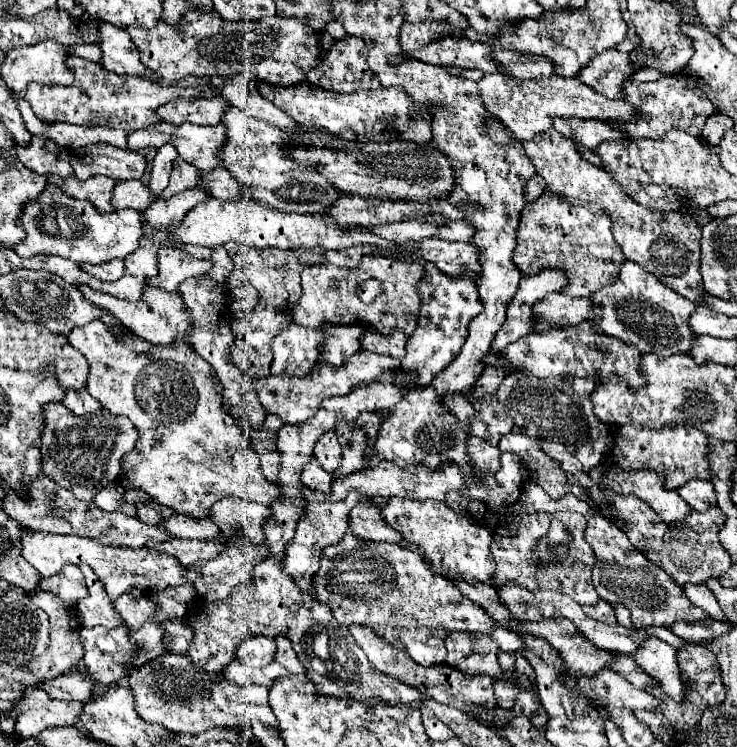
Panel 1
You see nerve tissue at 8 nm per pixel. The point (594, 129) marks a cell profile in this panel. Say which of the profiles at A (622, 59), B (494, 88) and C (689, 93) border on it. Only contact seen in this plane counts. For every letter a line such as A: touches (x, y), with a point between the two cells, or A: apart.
A: apart
B: touches (582, 118)
C: touches (624, 131)

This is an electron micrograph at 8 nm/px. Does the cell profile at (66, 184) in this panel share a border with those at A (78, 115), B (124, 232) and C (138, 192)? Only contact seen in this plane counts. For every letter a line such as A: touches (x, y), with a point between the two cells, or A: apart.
A: apart
B: touches (79, 199)
C: touches (111, 196)

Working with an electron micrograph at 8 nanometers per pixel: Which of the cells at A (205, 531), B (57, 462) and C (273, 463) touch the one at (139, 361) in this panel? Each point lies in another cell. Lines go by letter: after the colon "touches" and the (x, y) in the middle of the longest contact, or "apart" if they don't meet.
A: touches (193, 515)
B: touches (134, 439)
C: touches (268, 479)

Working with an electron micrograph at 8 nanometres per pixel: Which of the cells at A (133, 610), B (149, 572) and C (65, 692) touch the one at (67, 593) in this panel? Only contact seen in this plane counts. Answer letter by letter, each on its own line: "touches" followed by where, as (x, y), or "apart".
A: apart
B: touches (61, 570)
C: apart

